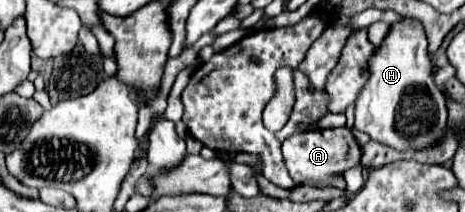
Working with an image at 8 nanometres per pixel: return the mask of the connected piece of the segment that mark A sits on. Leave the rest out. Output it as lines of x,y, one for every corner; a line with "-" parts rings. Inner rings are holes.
349,127
317,129
317,131
307,131
303,135
291,135
289,139
285,139
283,141
283,159
285,159
287,171
297,187
309,185
309,187
325,189
325,187
329,187
331,177
337,177
337,175
343,177
349,169
353,169
361,163
361,147

